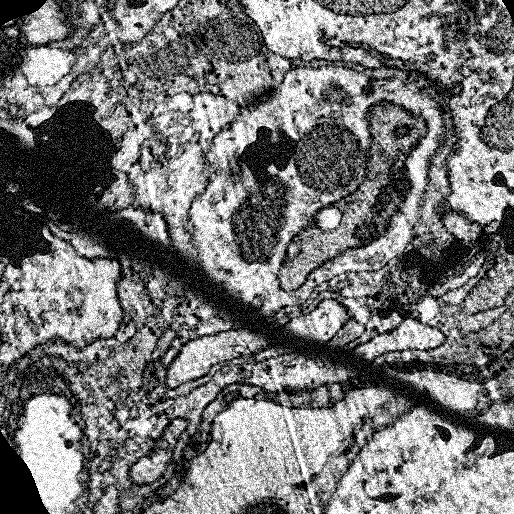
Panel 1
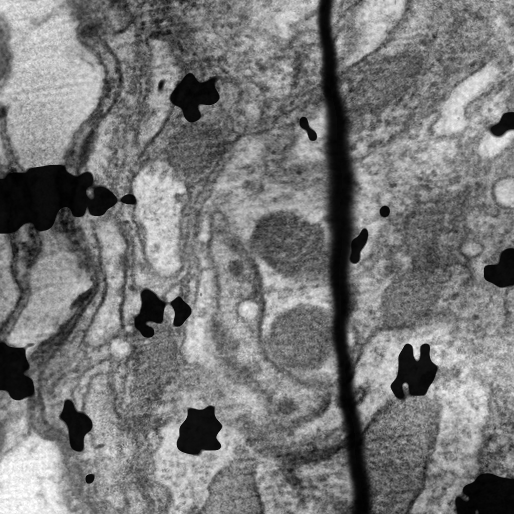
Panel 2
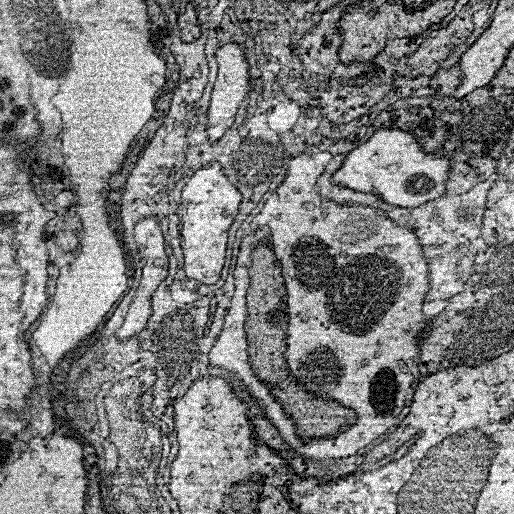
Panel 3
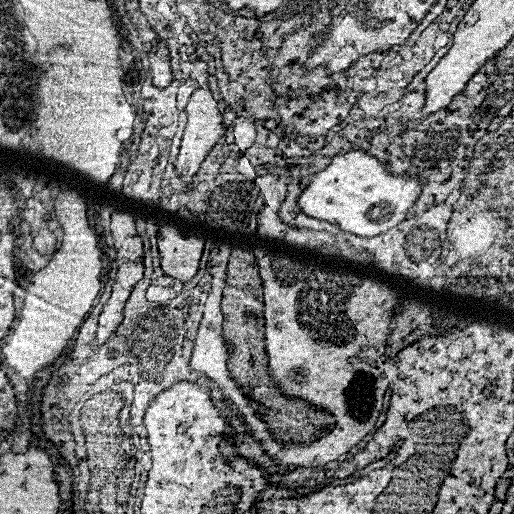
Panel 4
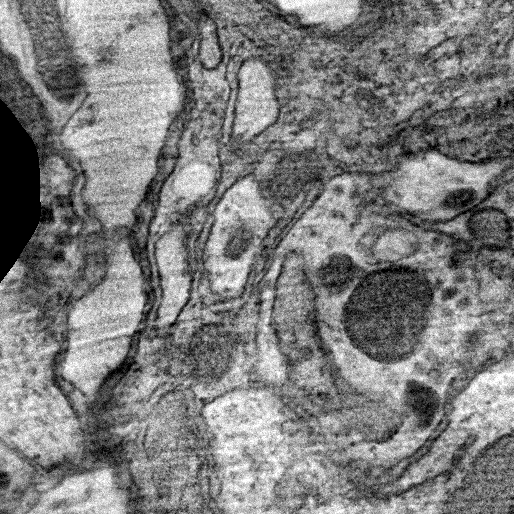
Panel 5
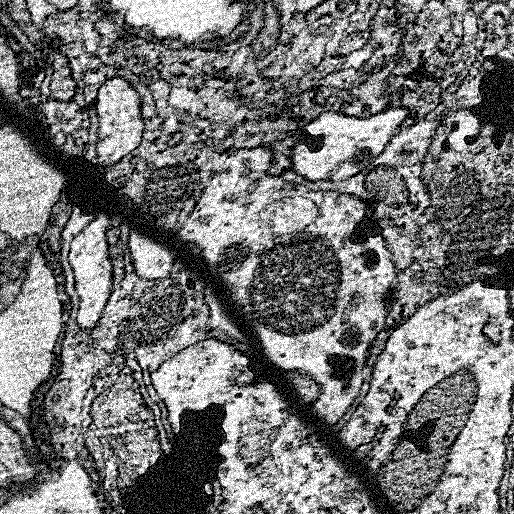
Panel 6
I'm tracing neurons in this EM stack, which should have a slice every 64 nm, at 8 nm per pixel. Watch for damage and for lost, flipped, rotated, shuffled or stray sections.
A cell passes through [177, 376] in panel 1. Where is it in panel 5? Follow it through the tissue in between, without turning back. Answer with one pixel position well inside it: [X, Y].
[257, 108]

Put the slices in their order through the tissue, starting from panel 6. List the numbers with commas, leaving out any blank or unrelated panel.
6, 5, 4, 3, 2, 1

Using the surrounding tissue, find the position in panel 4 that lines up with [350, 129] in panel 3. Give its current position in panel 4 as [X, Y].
[306, 150]

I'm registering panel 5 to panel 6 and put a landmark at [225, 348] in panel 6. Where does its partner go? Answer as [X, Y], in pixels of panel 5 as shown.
[275, 393]

